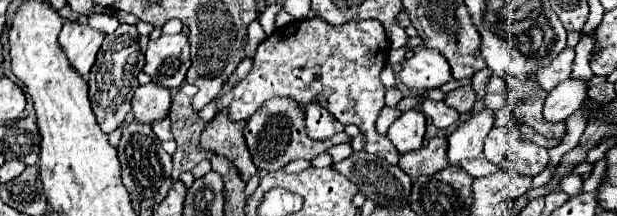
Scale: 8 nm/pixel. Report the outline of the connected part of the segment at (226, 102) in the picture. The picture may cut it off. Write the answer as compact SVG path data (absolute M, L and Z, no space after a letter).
M321 18L297 20L289 26L277 28L265 38L255 56L251 72L239 80L229 92L217 100L217 112L227 110L229 120L249 120L257 108L269 98L285 96L299 106L309 102L323 104L341 124L359 126L365 152L385 158L389 164L397 164L401 154L375 130L375 120L385 106L385 86L379 80L379 72L389 56L389 38L385 28L377 20L359 20L341 26L325 26Z

